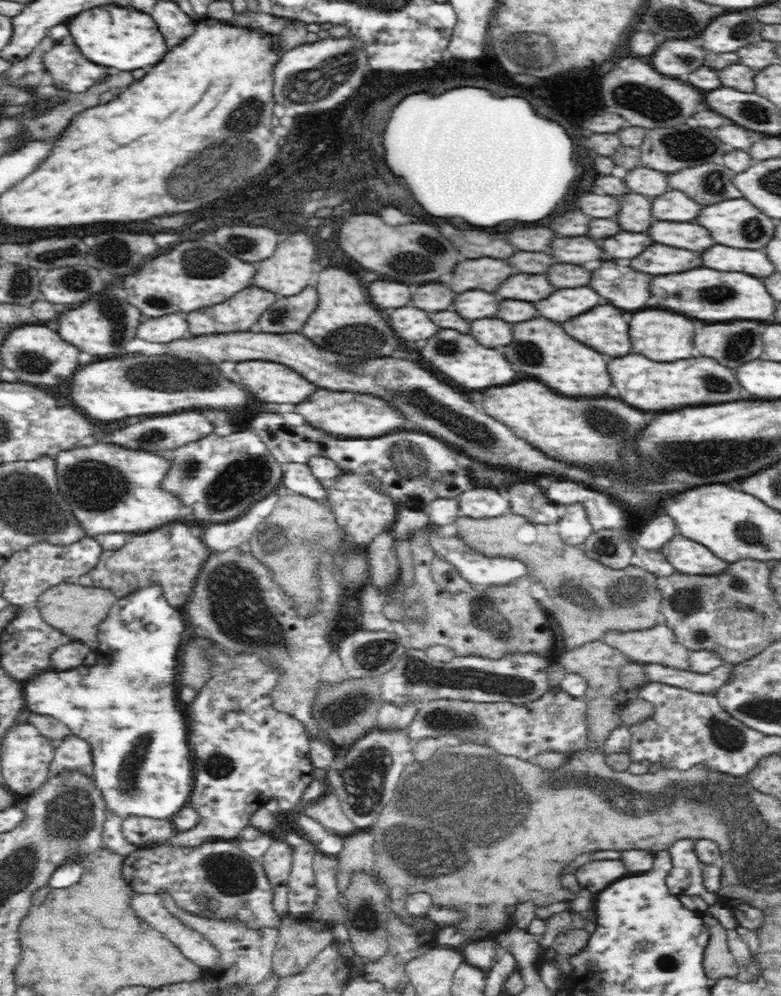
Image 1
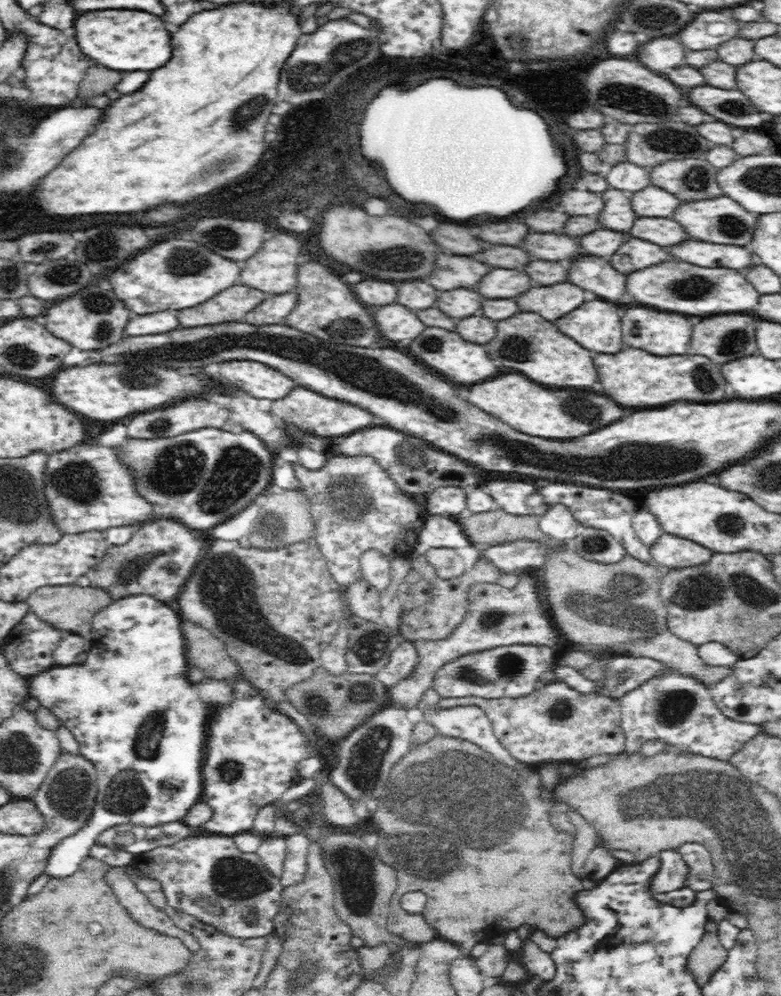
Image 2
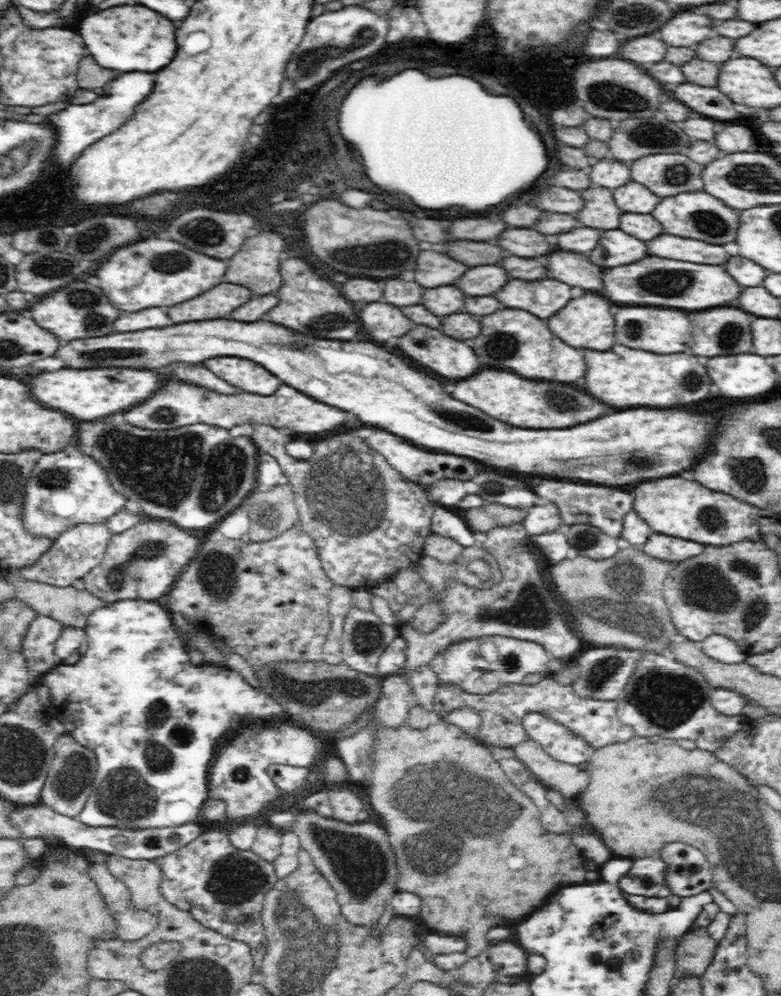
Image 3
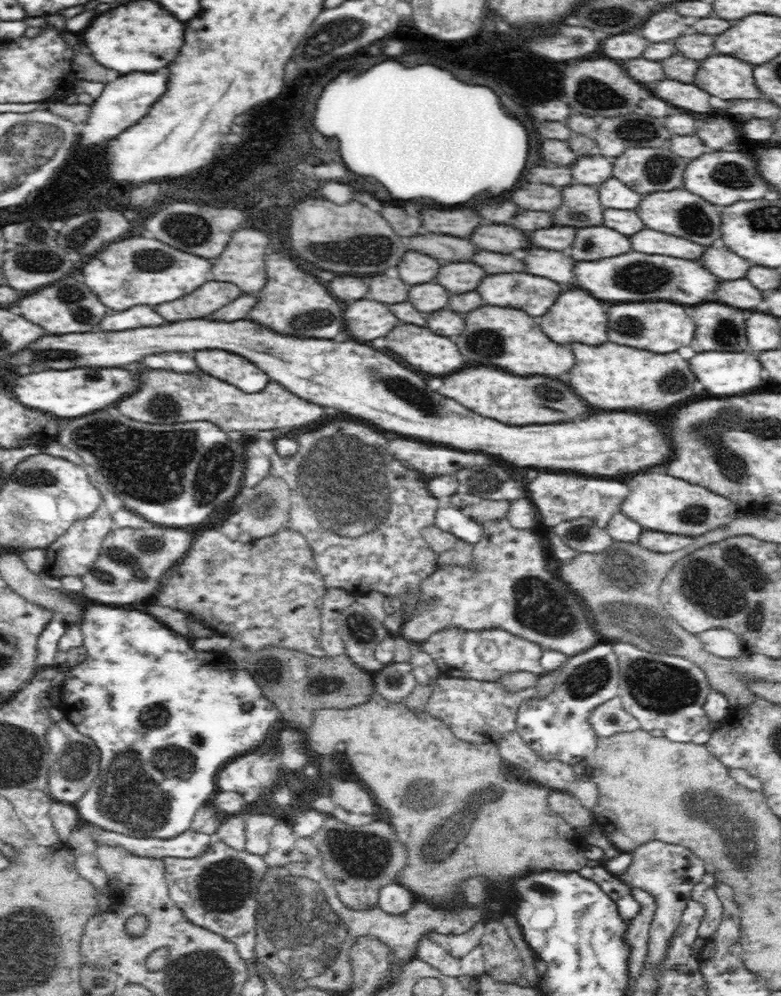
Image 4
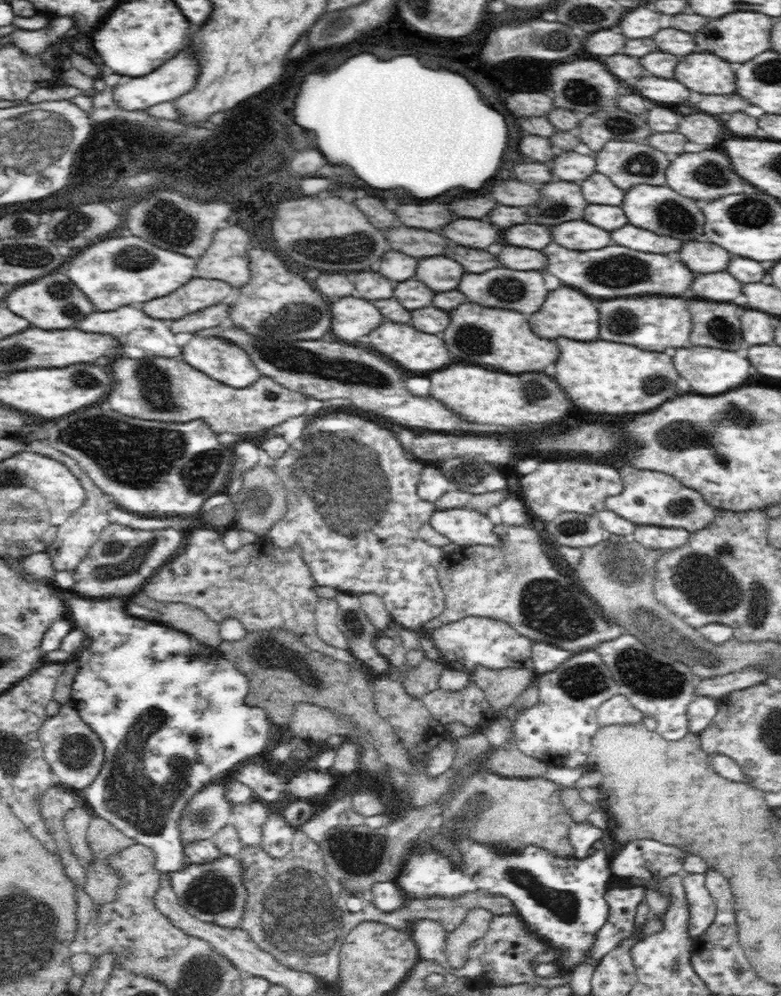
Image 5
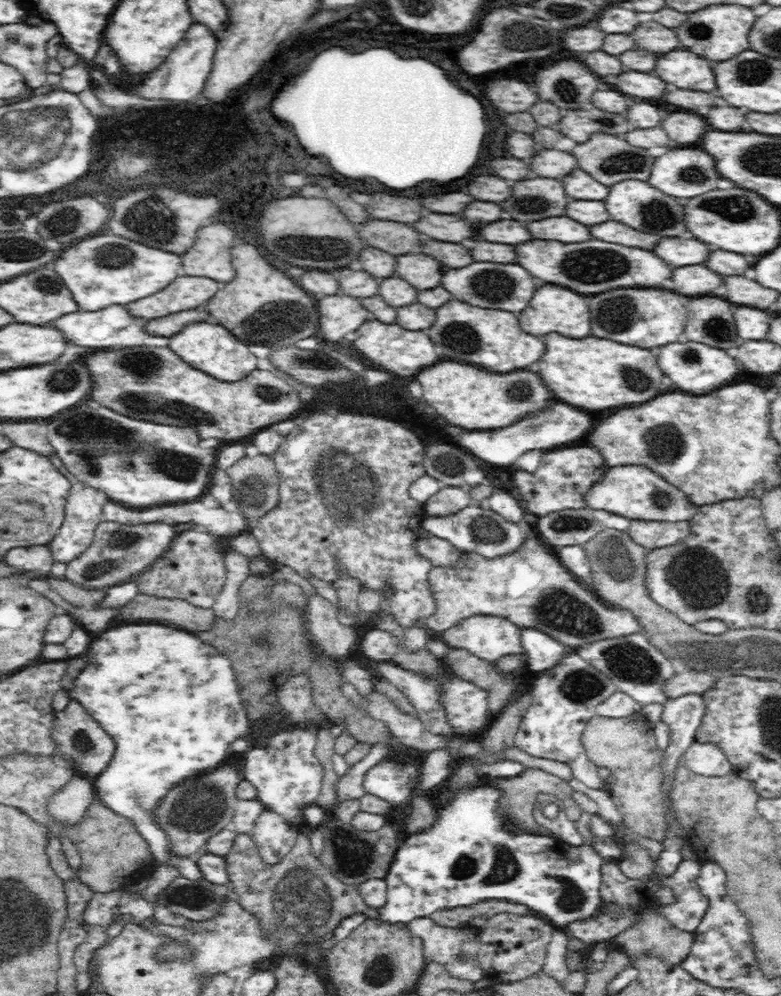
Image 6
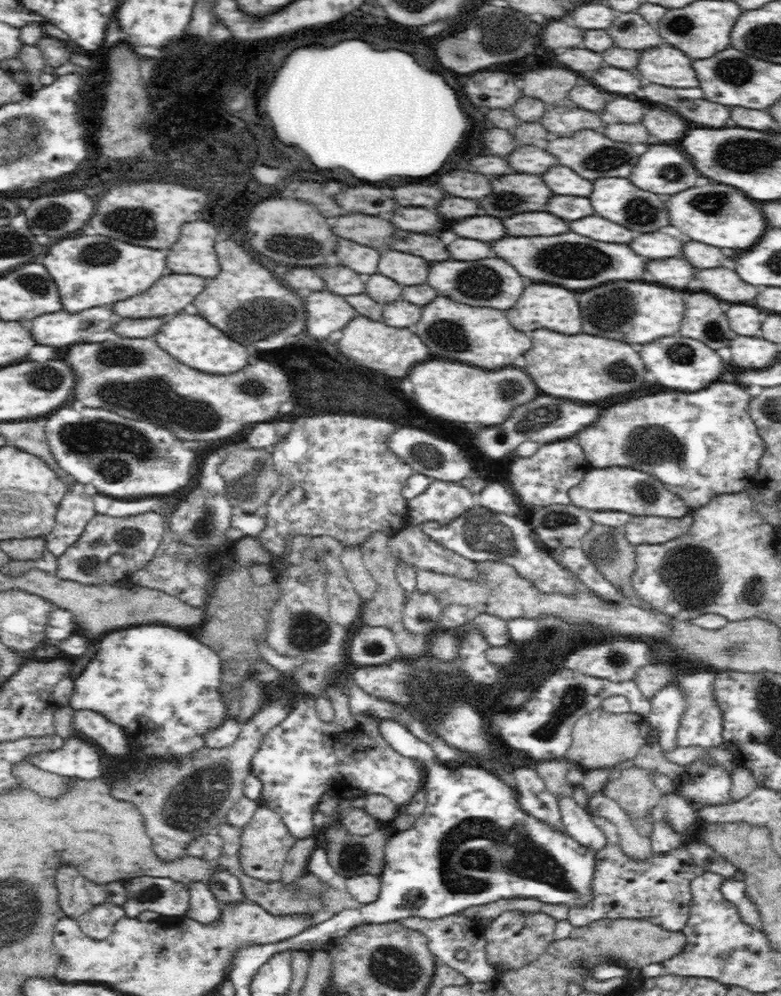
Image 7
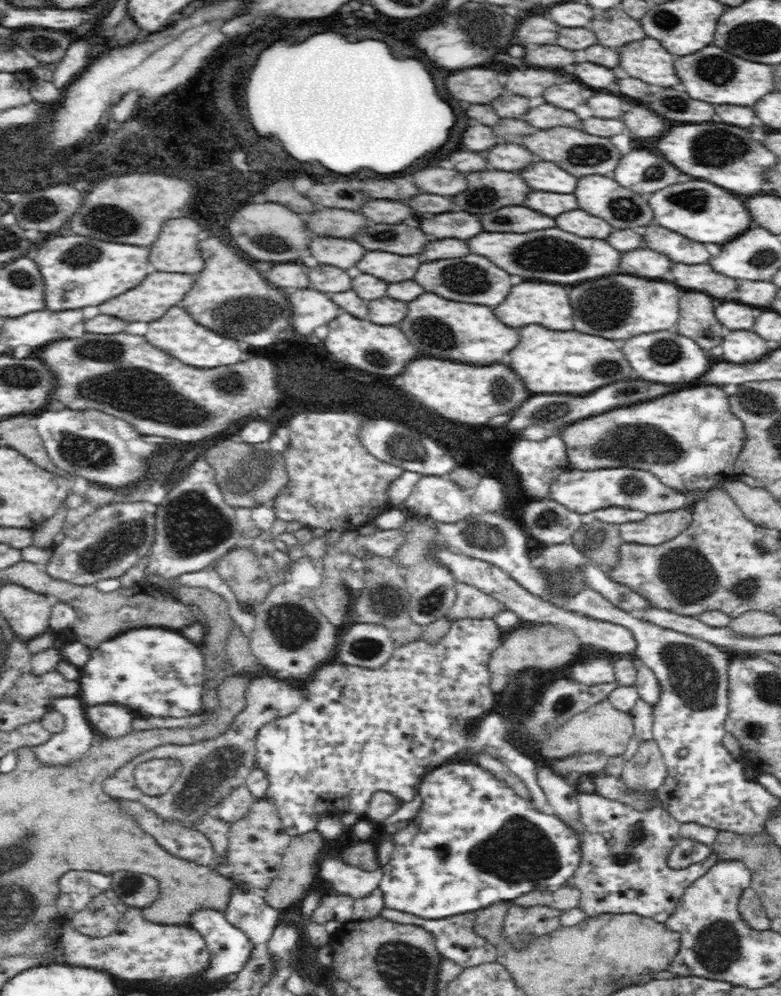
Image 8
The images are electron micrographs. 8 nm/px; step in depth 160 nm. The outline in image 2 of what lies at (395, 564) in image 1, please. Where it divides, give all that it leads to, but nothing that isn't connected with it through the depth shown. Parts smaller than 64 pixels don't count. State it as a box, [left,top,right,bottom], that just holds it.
[359,549,392,592]

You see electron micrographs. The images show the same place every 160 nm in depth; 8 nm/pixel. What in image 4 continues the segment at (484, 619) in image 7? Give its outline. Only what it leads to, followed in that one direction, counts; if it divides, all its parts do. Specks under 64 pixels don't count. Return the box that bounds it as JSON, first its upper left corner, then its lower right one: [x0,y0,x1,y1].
[422,628,544,682]

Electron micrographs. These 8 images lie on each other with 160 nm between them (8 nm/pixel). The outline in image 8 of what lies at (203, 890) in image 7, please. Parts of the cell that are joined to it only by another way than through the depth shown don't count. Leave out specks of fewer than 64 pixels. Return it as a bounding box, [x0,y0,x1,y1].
[189,906,256,980]

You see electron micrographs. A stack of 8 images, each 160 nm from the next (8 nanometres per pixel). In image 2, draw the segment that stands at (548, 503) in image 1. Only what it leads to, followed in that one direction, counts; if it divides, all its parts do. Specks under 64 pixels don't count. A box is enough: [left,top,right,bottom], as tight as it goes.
[484,482,549,517]

